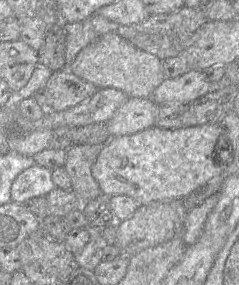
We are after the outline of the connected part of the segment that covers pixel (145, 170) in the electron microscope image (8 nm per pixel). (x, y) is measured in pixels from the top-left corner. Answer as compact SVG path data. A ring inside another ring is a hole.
M218 124L164 129L156 126L135 134L112 136L101 146L91 173L106 196L127 195L139 205L156 201L184 199L213 178L222 178L222 165L214 157L215 145L221 134Z

